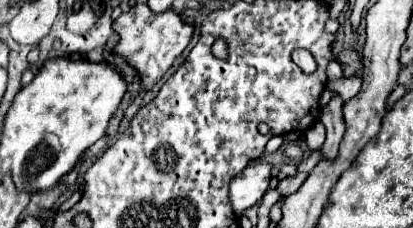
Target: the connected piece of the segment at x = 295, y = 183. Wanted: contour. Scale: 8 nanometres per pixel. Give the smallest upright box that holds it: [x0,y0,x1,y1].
[277,173,307,195]

